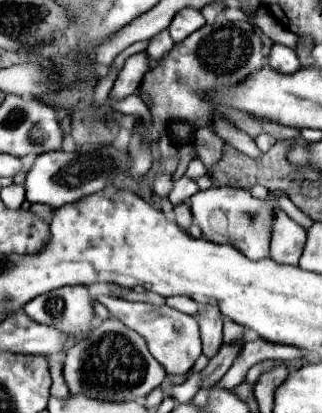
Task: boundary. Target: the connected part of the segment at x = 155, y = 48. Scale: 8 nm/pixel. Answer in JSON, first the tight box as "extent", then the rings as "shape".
{"extent":[147,29,175,61],"shape":[[[165,29],[165,31],[161,31],[159,35],[155,35],[155,37],[151,39],[151,45],[149,45],[147,53],[149,53],[149,57],[151,57],[151,59],[159,61],[159,59],[163,59],[163,57],[171,51],[171,47],[173,47],[173,45],[175,45],[175,43],[171,41],[169,31]]]}

